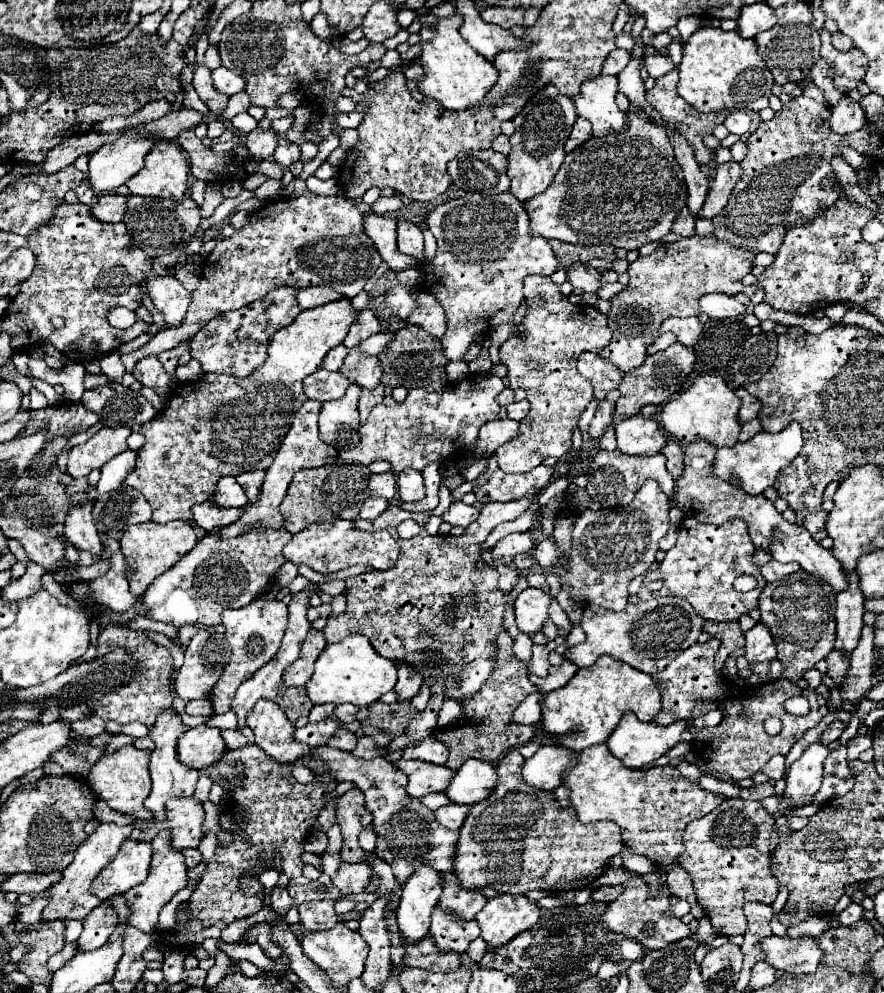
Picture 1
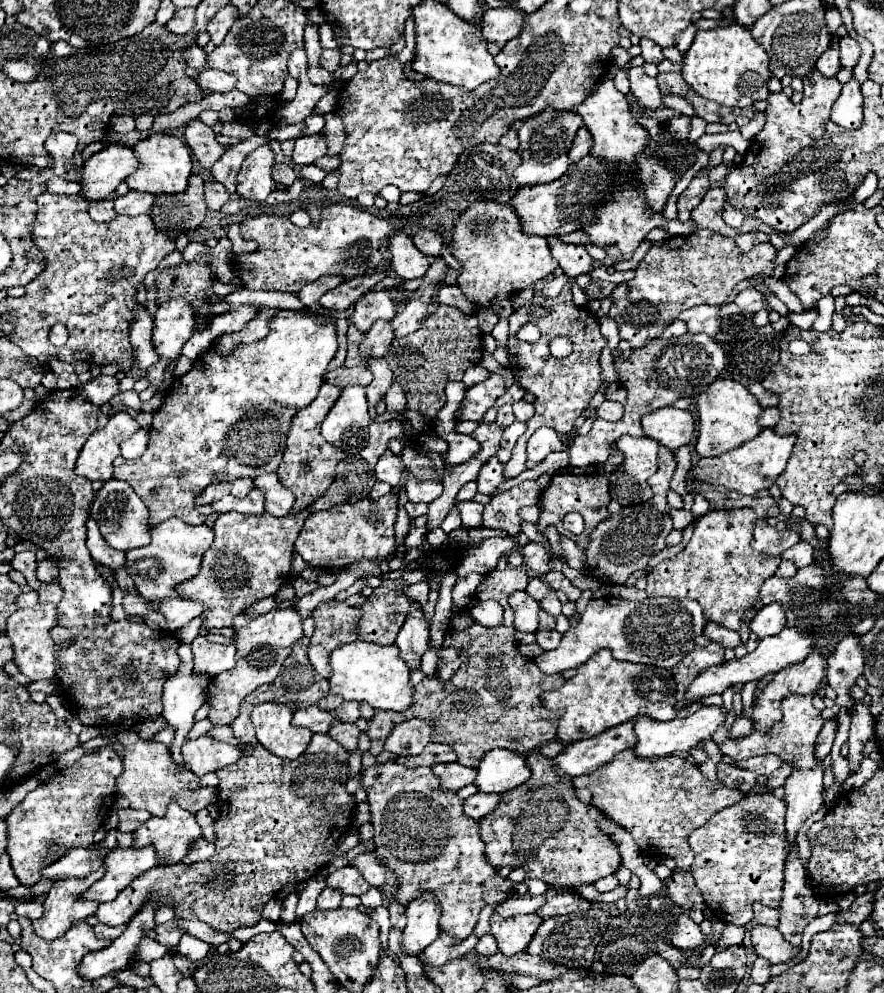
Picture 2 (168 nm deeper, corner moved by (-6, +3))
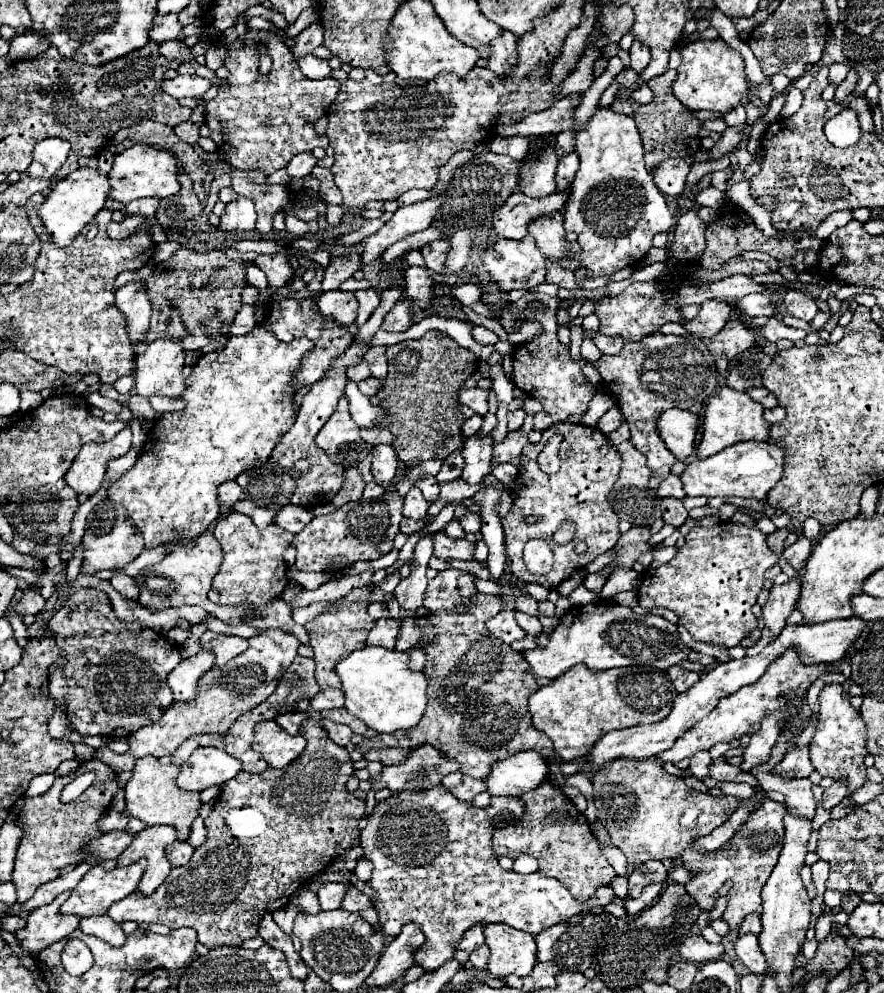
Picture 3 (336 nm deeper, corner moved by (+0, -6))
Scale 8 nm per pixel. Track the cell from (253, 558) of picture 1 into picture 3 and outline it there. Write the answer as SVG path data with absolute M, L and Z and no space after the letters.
M228 511L224 517L218 519L214 527L214 537L224 549L224 561L220 565L220 571L212 579L212 589L208 599L216 605L266 605L268 601L282 595L282 591L288 585L286 575L286 563L284 563L284 551L292 543L292 533L270 525L266 529L258 529L252 519L244 517L242 513Z

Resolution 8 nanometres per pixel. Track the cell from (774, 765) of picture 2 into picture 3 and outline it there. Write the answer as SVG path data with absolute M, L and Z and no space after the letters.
M722 757L714 759L710 765L710 777L716 781L736 781L736 783L750 783L752 787L758 787L758 779L752 773L744 773L740 767L734 767L726 761L722 761Z

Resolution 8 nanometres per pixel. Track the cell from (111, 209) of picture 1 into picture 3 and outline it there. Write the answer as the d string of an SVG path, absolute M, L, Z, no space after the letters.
M136 199L136 201L130 201L126 205L126 213L128 215L142 215L142 217L154 217L156 215L156 209L158 209L158 203L160 199Z

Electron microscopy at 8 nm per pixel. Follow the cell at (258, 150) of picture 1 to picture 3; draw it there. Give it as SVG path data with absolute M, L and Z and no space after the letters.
M238 197L236 201L228 203L224 213L220 215L218 229L222 231L252 231L256 223L256 209L254 201L246 197Z

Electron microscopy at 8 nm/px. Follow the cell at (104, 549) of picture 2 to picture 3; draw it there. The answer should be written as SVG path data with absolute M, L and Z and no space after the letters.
M116 571L110 583L112 583L112 587L114 587L124 599L128 599L128 601L138 601L136 595L140 593L140 589L136 587L136 581L134 581L132 577L124 575L122 571Z

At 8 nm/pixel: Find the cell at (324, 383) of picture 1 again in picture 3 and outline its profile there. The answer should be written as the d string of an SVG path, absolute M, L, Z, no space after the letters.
M368 377L368 379L364 379L358 387L360 387L360 391L362 391L364 395L372 397L372 395L376 395L384 385L382 385L382 381L378 381L378 379L374 379L374 377Z

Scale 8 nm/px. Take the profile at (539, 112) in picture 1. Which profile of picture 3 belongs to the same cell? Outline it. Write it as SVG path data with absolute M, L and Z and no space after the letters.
M550 143L540 151L536 149L530 155L530 159L526 159L526 163L522 163L520 167L520 177L522 177L520 191L530 197L550 195L556 189L556 181L554 181L556 165L558 165L558 157L554 143Z

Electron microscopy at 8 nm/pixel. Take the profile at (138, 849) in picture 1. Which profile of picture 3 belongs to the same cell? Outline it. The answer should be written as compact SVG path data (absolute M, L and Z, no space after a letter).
M140 859L134 865L128 867L114 867L112 871L106 871L102 865L92 867L92 871L88 871L82 881L78 883L78 887L72 891L72 895L68 897L68 901L60 907L60 913L64 915L78 915L78 917L90 917L90 915L104 915L108 911L108 907L124 897L128 897L130 893L136 891L136 885L142 879L146 861Z

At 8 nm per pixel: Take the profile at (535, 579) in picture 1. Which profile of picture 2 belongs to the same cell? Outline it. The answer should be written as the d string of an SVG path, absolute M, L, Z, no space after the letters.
M534 576L534 578L530 580L530 584L528 584L526 592L528 592L532 598L540 600L540 598L544 598L548 592L552 592L552 586L550 586L546 580L542 580L542 578Z

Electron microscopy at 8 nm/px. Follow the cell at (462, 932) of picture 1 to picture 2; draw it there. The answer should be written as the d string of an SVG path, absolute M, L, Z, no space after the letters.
M444 930L438 934L436 942L432 942L422 954L420 960L424 960L430 966L442 966L454 958L462 958L464 954L468 954L470 950L474 950L474 946L478 944L478 936L472 934L470 938L464 940L456 940L450 934L446 934Z

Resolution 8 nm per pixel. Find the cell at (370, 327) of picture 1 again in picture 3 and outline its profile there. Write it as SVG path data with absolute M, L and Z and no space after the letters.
M366 289L366 291L354 291L360 309L358 309L358 317L356 317L356 325L366 323L366 319L372 315L372 311L380 305L380 295L376 293L376 289Z

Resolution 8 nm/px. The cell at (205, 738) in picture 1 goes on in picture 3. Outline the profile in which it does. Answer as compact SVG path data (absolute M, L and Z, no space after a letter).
M200 747L182 765L178 775L178 787L184 791L204 791L214 785L222 785L240 773L240 761L222 749Z

